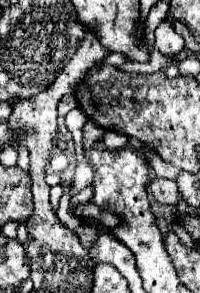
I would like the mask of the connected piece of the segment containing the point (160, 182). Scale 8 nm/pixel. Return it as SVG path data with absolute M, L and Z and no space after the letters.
M156 178L150 184L150 192L152 196L160 202L160 204L170 204L170 206L178 206L184 198L176 186L176 182L172 180L164 180L164 178Z

